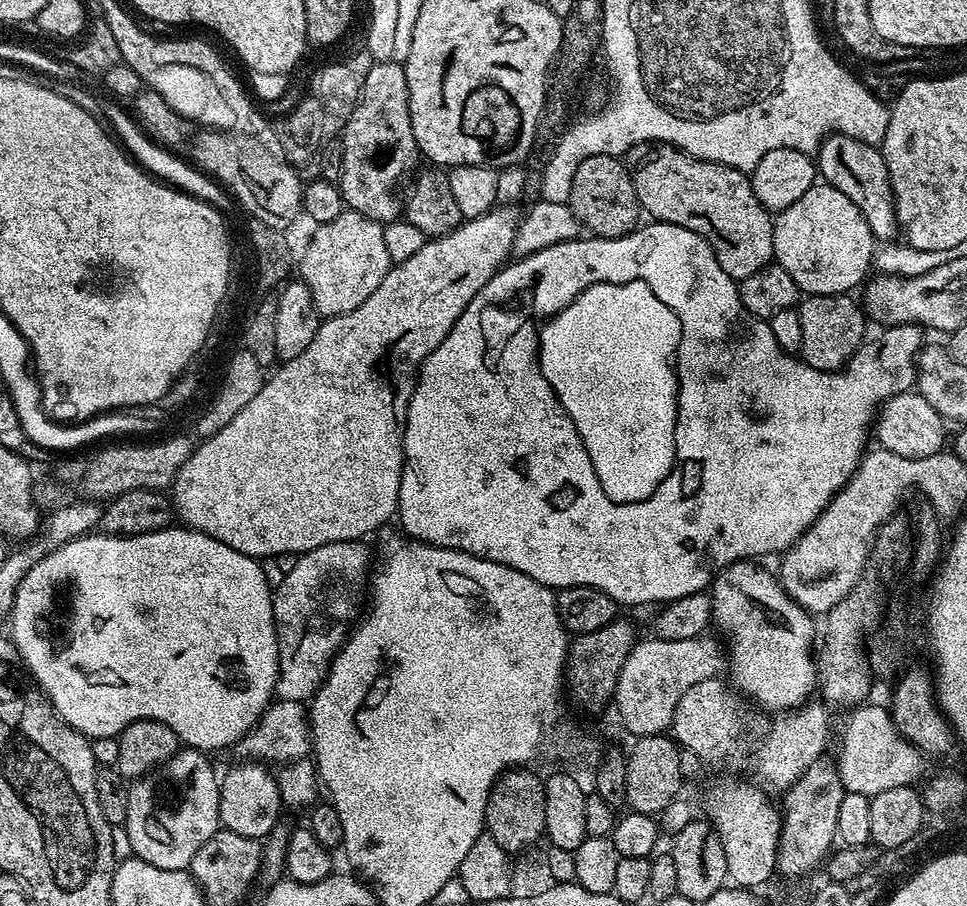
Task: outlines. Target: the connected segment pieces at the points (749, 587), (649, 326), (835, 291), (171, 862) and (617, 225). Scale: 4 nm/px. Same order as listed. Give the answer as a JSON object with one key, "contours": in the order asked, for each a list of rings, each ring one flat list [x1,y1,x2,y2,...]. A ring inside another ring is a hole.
{"contours":[[[737,562,730,565,729,568,724,568,722,571,716,573,710,585,710,597,712,600,712,620,715,627,718,626,722,631,728,635,728,644,726,642,727,651,730,653,730,670,732,666,732,680,749,696,752,700,757,700,764,708,769,708,769,713,777,714,786,712,789,709,797,709,809,699,808,696,818,684,818,664,814,659,814,652,812,656,812,620,813,617,809,611,794,600,783,588,781,582,775,575,772,576,764,568,755,568,755,563,752,562]],[[631,280,625,284,597,284,589,283,585,292,580,292,574,302,567,304,558,315,551,317,538,332,538,371,543,374,546,382,556,392,560,404,566,414,574,422,582,442,586,446,586,454,590,454,590,462,594,466,594,474,598,474,598,482,606,494,616,504,637,504,654,494,660,483,673,470,677,461,676,446,674,443,674,392,668,387,674,384,674,368,668,363,675,361,680,347,680,319,646,282]],[[825,182,813,184,810,190,806,190,806,194,802,194,802,198,798,198,798,202,794,202,794,206,790,206,775,217,772,226,772,251,775,263,781,264,786,274,794,278,801,293,813,296,839,296,851,293,853,291,851,288,855,284,863,285,869,275,868,267,871,269,874,264,872,244,874,245,874,237,870,226,867,225,867,220,858,206,841,190]],[[187,746,181,747,165,764,155,772,131,781,128,797,130,806,126,810,126,822,122,832,128,835,128,844,132,847,131,855,137,860,145,860,162,870,184,870,189,867,202,847,202,842,220,831,220,780,218,772,212,769,203,751]],[[587,156,581,162,574,170,572,193,567,205,581,229,592,236,622,238,636,231,641,223,642,209,632,185,631,171,623,159,614,156]]]}

